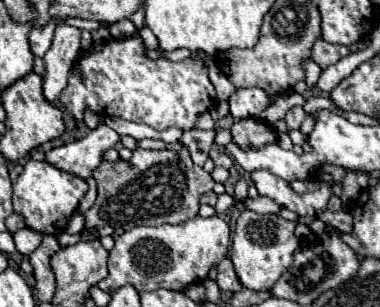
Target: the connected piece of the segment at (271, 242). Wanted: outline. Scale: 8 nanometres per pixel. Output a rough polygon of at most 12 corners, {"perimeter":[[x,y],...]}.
{"perimeter":[[242,211],[230,259],[242,287],[270,291],[292,265],[296,223]]}

